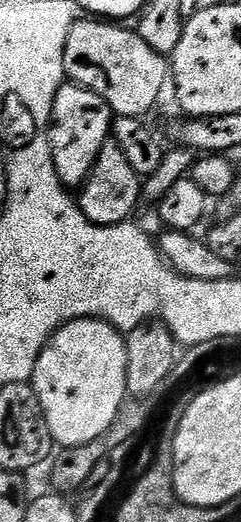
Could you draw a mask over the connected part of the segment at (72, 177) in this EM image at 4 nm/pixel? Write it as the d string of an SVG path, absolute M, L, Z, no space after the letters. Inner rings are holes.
M66 81L55 93L53 112L49 118L49 144L51 157L55 161L57 176L66 189L77 189L93 171L99 157L99 149L111 138L114 121L113 110L99 97L99 93Z

